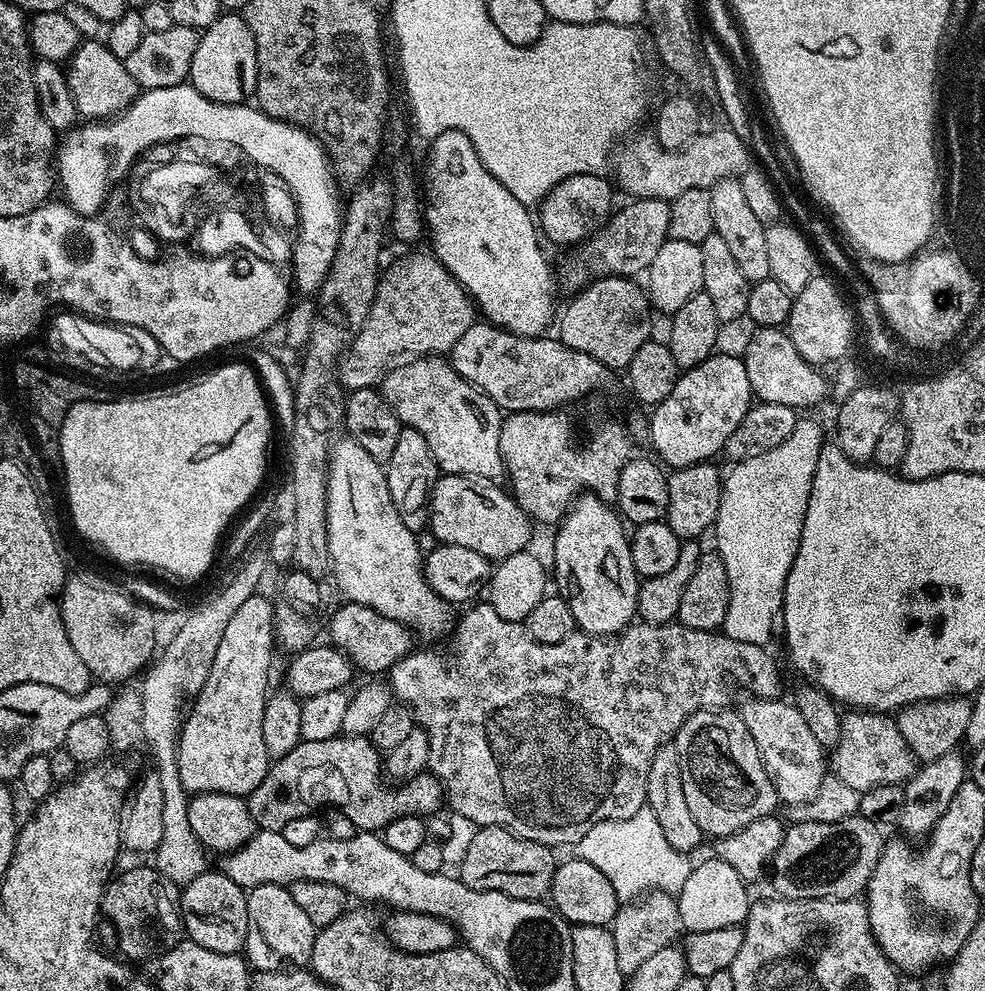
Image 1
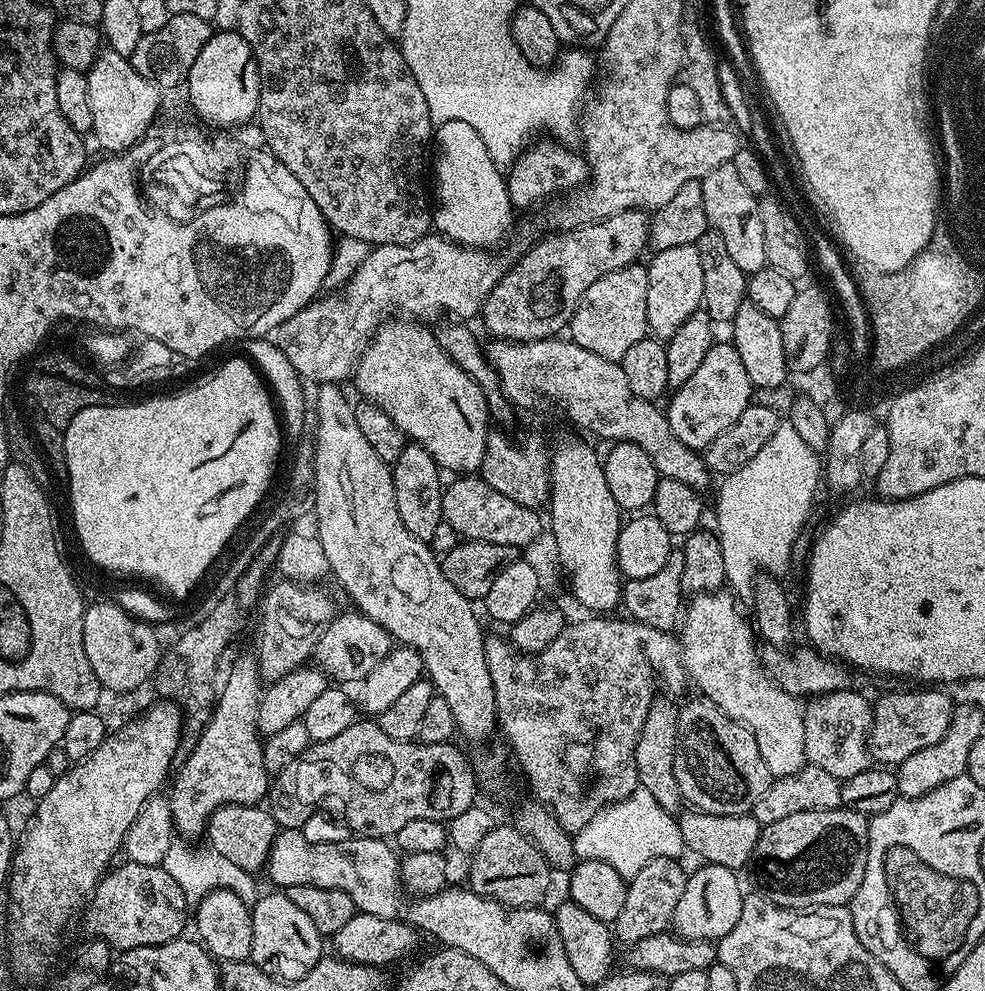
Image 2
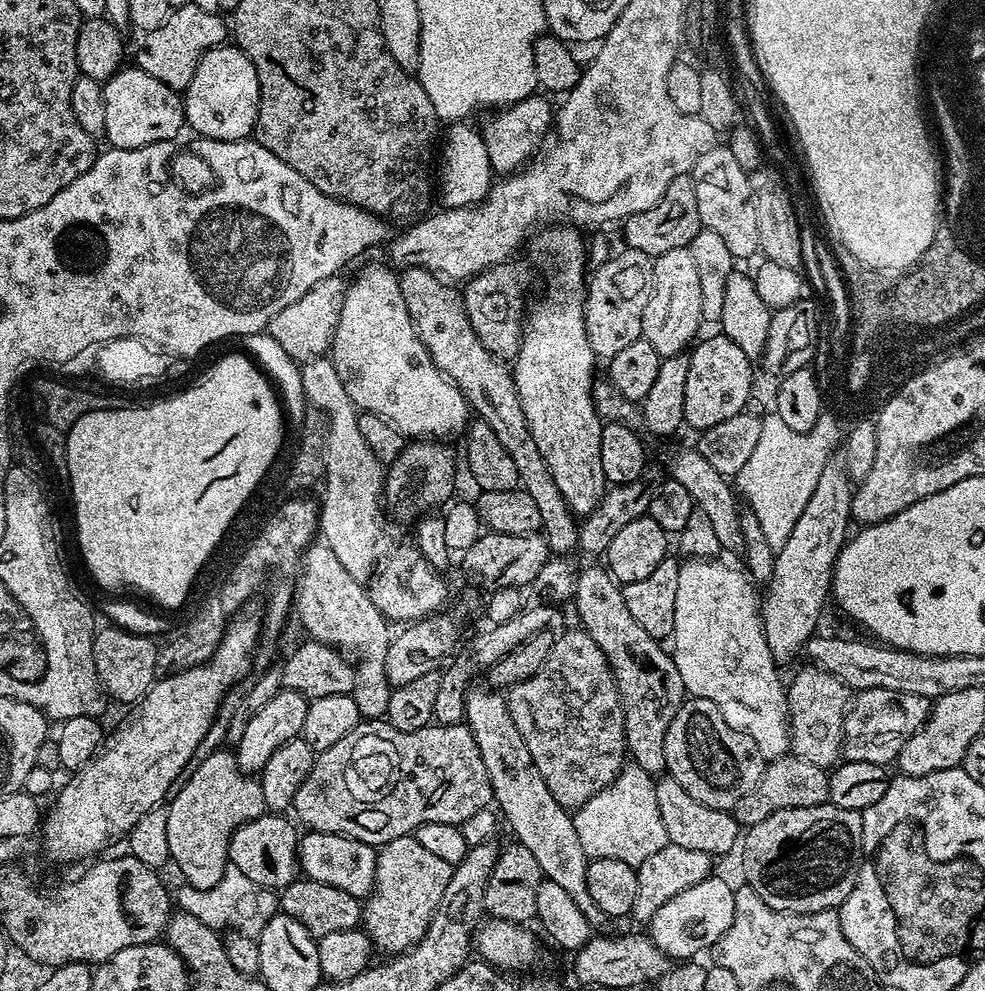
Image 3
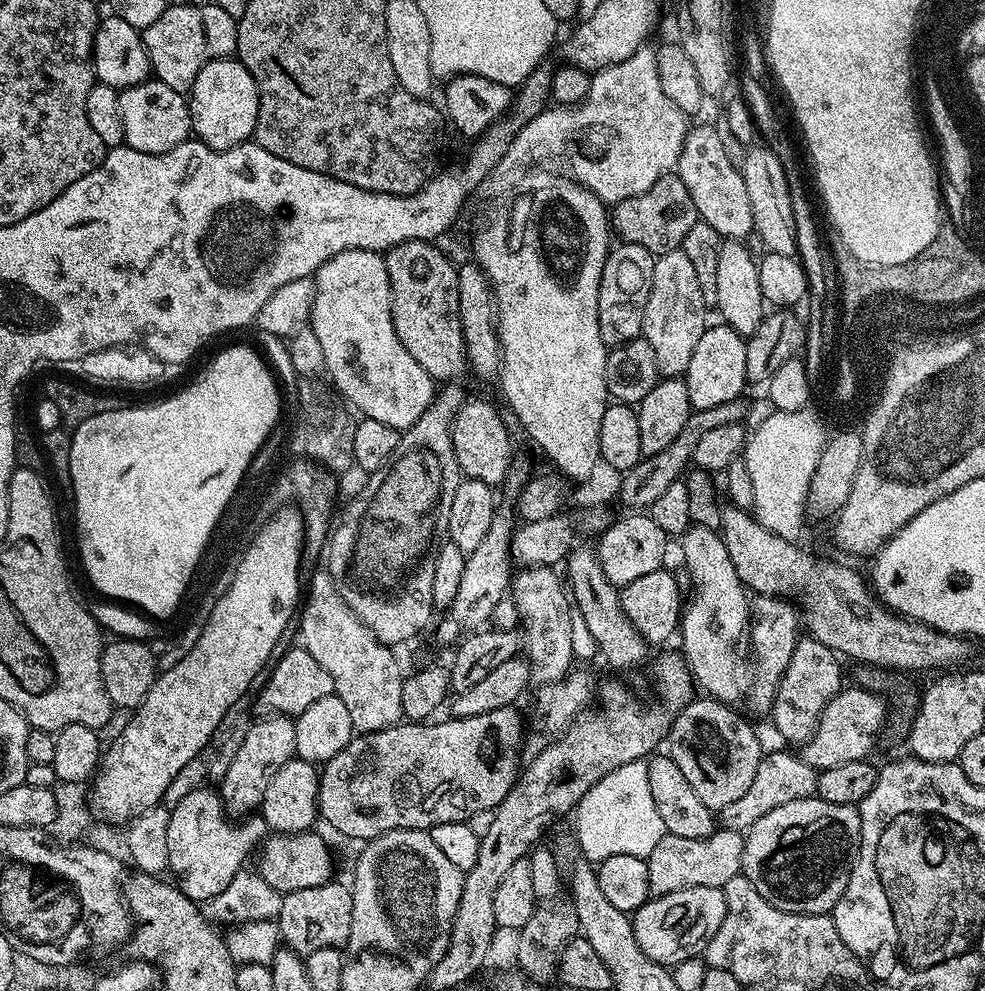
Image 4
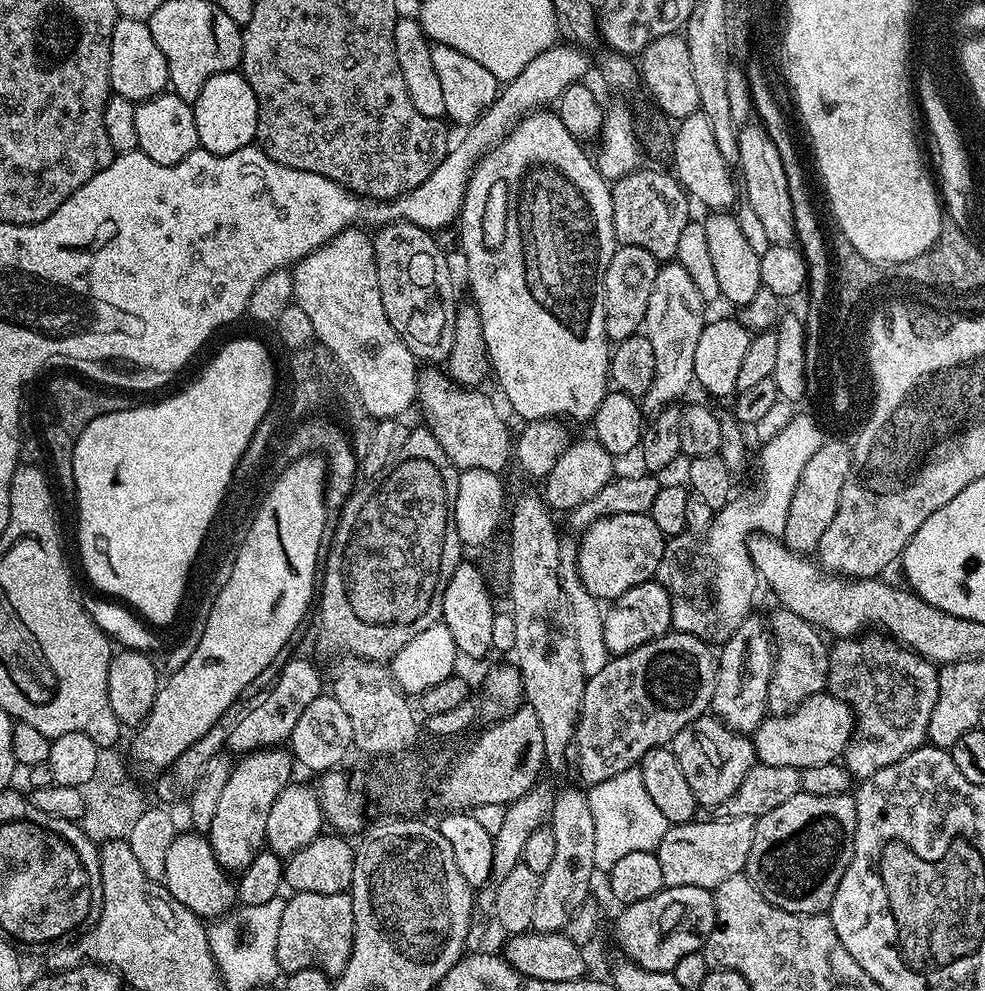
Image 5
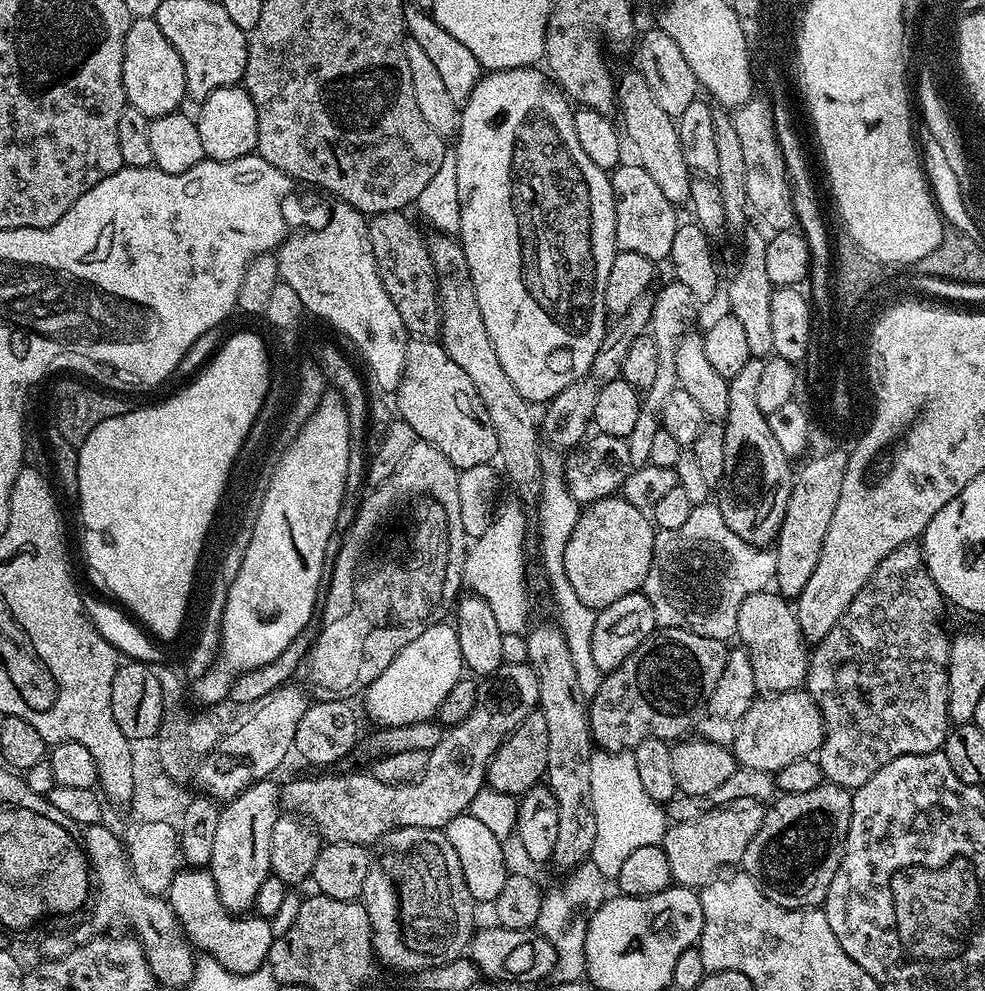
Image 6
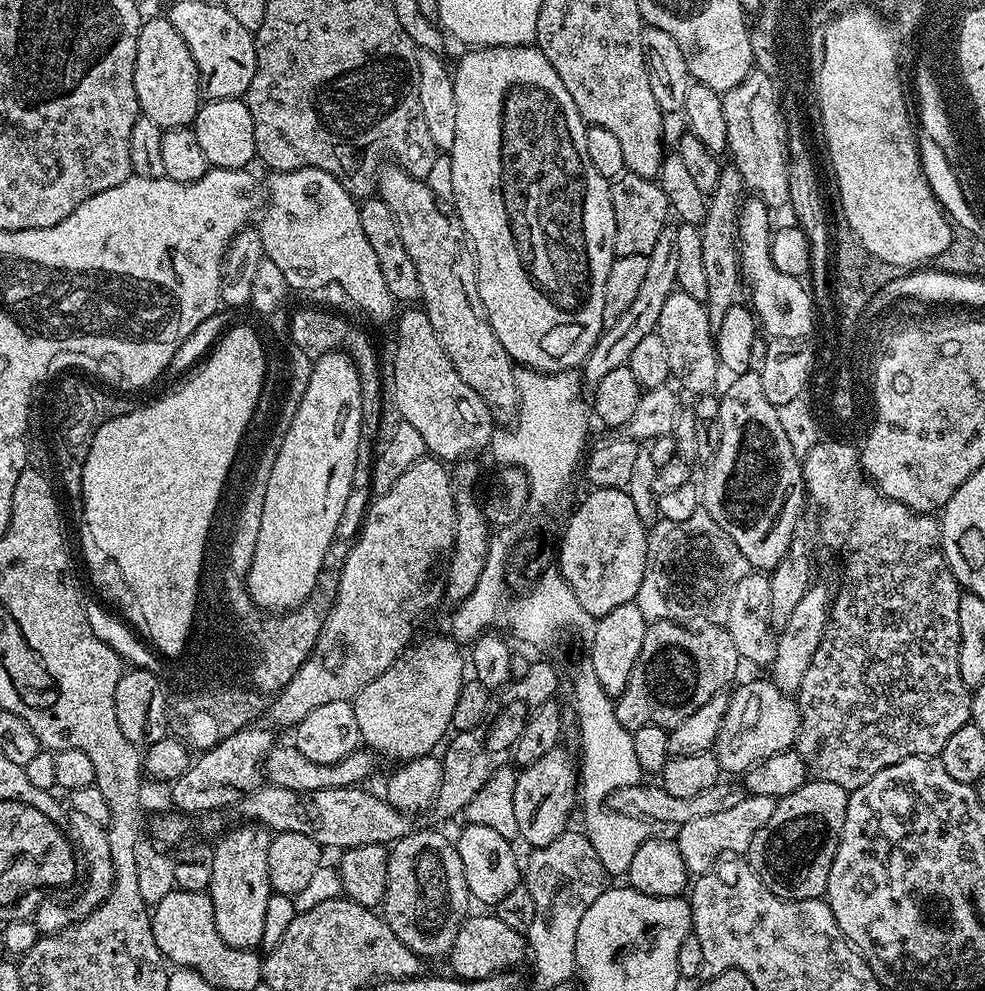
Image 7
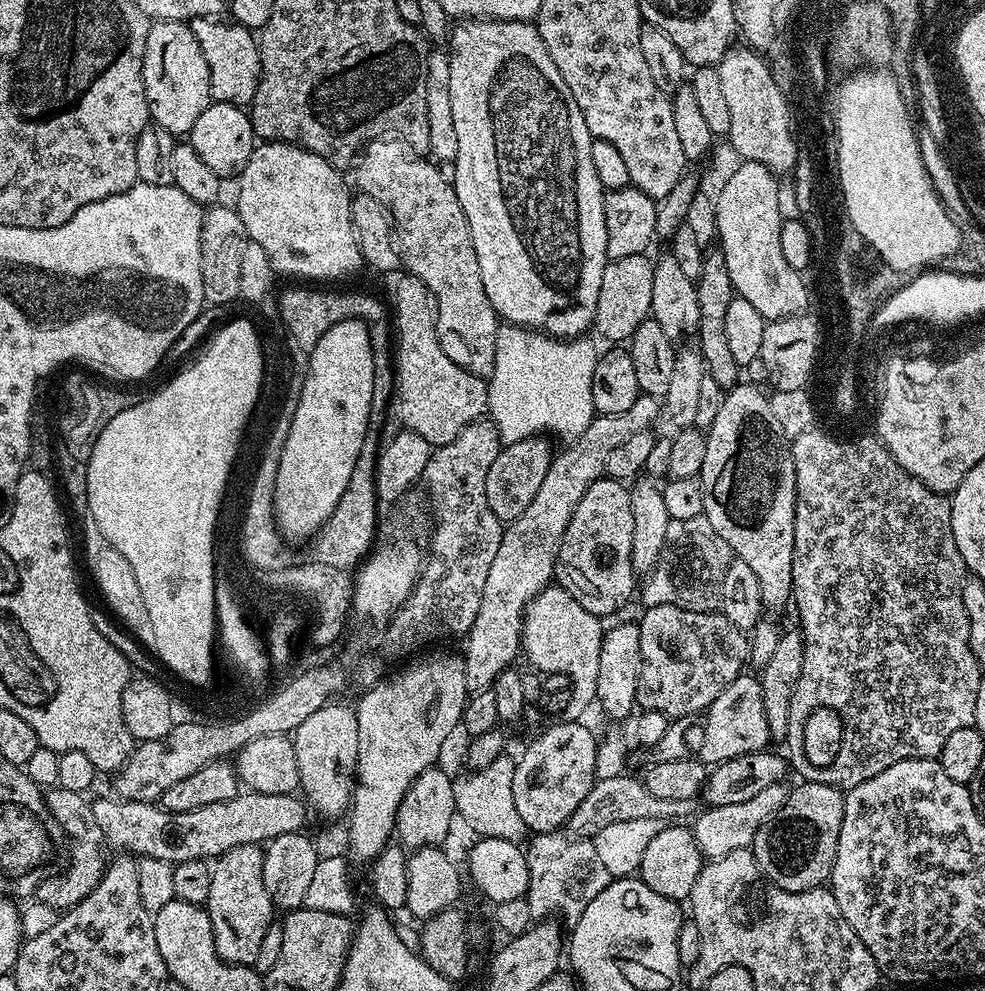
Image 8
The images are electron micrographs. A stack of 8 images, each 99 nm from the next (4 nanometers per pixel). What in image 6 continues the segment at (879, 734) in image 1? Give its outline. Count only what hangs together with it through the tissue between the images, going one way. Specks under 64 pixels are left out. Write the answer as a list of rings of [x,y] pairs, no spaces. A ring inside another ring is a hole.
[[[772,590],[750,594],[738,609],[735,635],[754,666],[754,682],[756,683],[757,693],[795,692],[807,681],[810,648],[804,642],[804,635],[798,626],[798,618],[793,605],[785,597]]]

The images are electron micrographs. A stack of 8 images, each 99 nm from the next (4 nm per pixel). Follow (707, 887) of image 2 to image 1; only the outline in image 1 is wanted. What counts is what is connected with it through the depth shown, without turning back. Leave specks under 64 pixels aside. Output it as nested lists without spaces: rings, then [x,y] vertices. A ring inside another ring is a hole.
[[[715,858],[697,863],[692,869],[690,878],[686,878],[686,886],[678,893],[676,905],[680,911],[681,925],[688,932],[702,930],[718,930],[722,926],[743,925],[748,917],[750,899],[748,900],[749,885],[727,862]]]

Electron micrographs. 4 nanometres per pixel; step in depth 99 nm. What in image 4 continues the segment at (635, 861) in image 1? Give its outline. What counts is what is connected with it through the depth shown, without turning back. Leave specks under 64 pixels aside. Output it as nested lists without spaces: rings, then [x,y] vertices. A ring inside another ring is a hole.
[[[644,760],[626,762],[626,766],[618,766],[618,770],[610,770],[576,803],[575,843],[580,855],[589,862],[599,862],[606,858],[614,858],[614,854],[634,854],[648,857],[662,842],[666,835],[662,817],[654,806],[654,798],[650,795],[650,782],[646,778],[647,763]]]

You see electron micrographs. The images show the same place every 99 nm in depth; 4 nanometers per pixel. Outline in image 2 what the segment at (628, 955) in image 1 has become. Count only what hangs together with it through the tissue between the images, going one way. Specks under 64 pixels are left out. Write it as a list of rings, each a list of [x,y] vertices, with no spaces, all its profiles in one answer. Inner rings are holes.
[[[656,858],[646,862],[638,874],[628,880],[626,906],[622,906],[622,914],[614,921],[614,932],[625,940],[628,946],[637,944],[642,938],[650,938],[650,934],[669,931],[672,915],[678,906],[678,898],[682,898],[682,890],[686,890],[689,873],[684,872],[679,859]]]

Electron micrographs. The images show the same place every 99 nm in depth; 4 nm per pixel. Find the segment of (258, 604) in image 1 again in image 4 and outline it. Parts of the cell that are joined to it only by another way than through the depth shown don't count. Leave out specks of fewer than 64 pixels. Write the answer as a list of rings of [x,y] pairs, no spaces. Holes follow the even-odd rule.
[[[208,786],[195,788],[178,802],[178,806],[170,809],[170,826],[166,830],[168,872],[176,875],[176,887],[190,899],[207,902],[222,894],[222,890],[230,886],[234,874],[245,867],[248,851],[252,847],[255,849],[269,835],[268,823],[259,814],[245,815],[241,824],[232,820],[235,819],[225,813],[219,791],[212,789],[211,792]]]

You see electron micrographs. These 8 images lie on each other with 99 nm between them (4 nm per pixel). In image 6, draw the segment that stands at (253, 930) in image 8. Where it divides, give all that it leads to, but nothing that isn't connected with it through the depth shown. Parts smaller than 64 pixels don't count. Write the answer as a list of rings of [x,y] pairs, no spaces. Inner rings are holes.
[[[272,778],[259,780],[220,808],[210,871],[214,886],[218,886],[218,898],[222,898],[222,906],[226,906],[226,910],[233,914],[247,913],[247,908],[263,890],[264,879],[269,879],[272,870],[270,834],[274,831],[274,822],[282,808],[282,788],[274,781]]]

